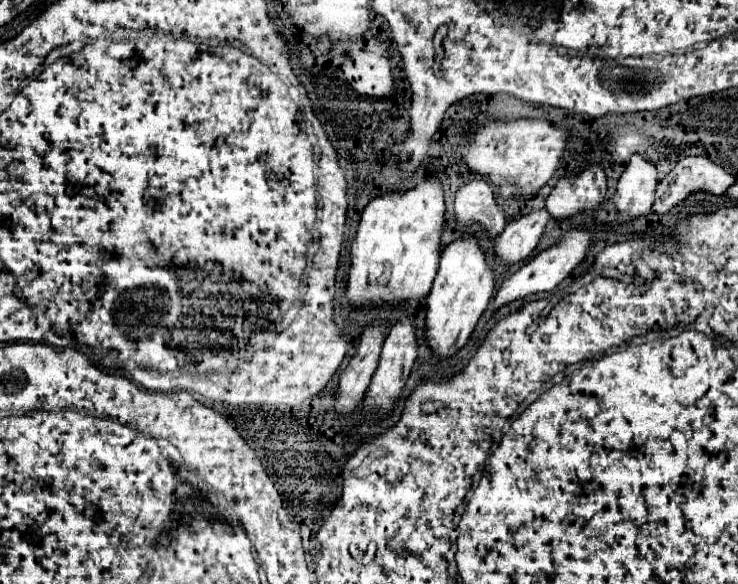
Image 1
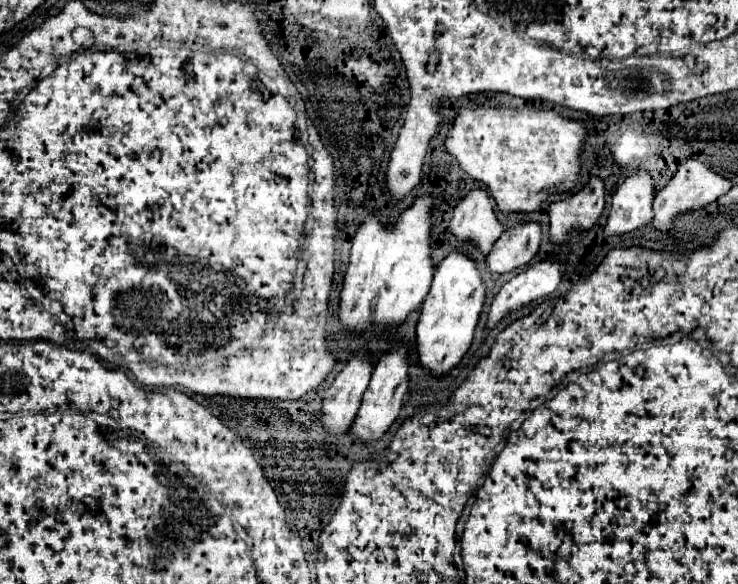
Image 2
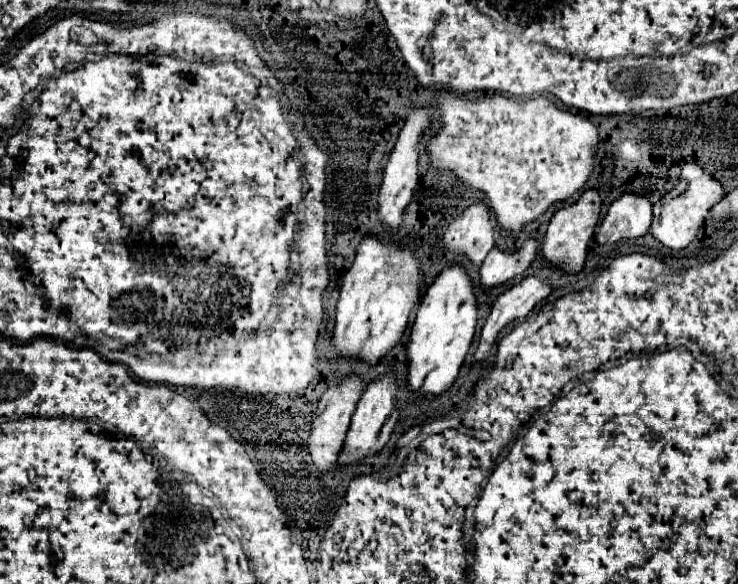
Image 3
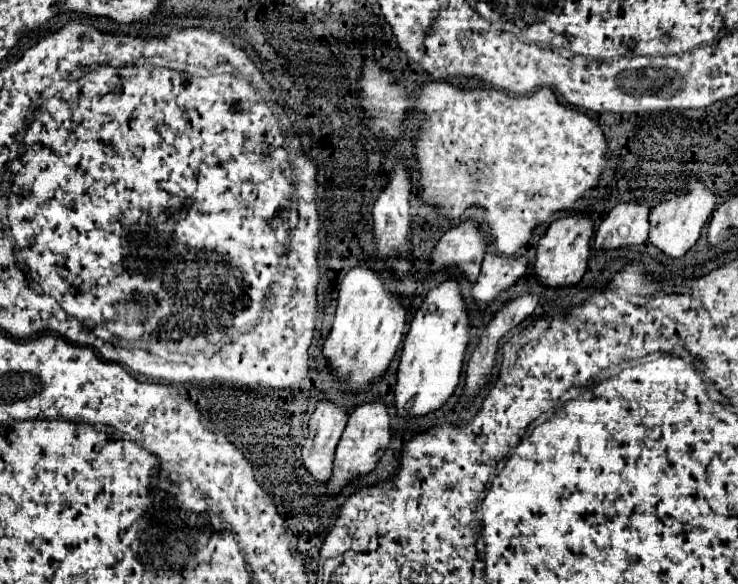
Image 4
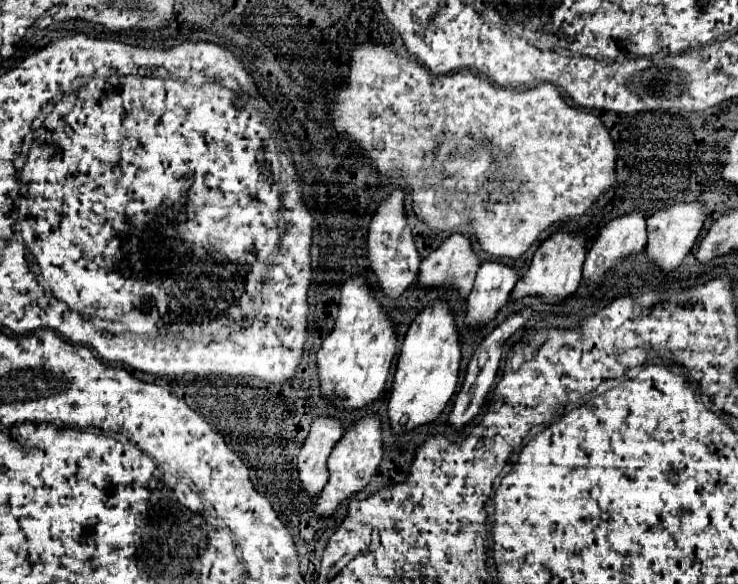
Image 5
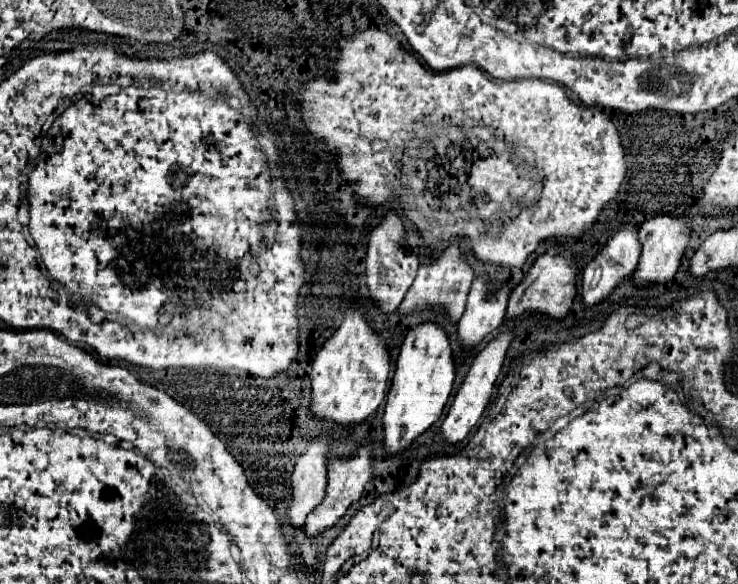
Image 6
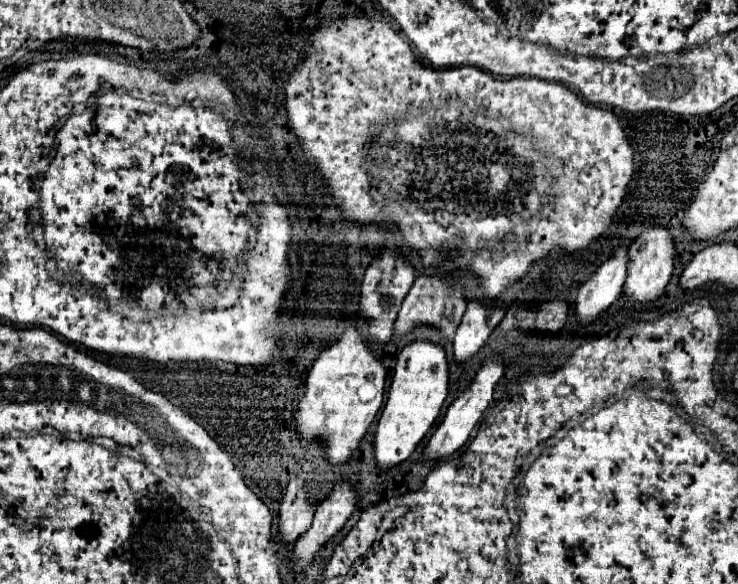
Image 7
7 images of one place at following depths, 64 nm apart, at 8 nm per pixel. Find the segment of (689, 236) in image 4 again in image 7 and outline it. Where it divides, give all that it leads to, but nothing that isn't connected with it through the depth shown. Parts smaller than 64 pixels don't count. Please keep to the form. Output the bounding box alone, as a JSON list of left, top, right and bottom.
[624,224,676,302]

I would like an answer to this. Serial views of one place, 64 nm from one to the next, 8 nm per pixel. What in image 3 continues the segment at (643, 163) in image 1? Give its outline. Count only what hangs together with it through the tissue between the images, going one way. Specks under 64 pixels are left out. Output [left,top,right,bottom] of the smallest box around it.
[596,192,652,244]

